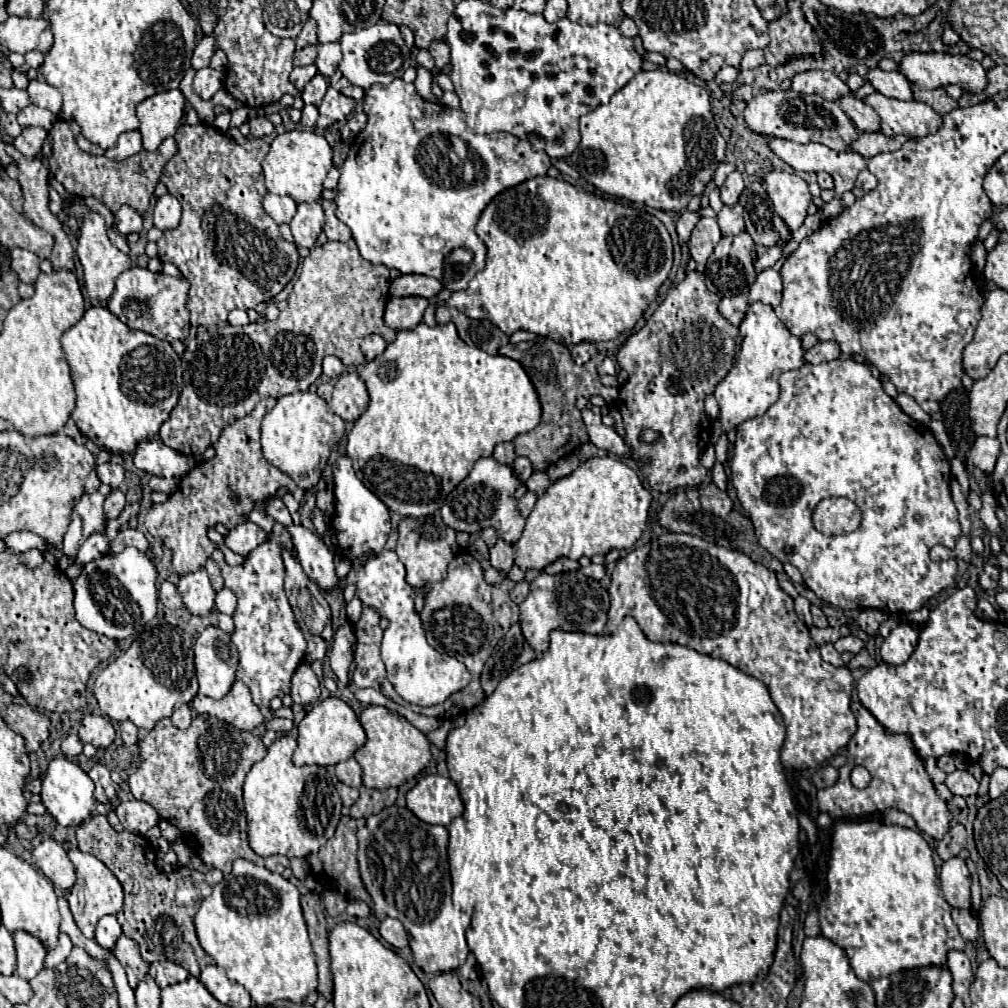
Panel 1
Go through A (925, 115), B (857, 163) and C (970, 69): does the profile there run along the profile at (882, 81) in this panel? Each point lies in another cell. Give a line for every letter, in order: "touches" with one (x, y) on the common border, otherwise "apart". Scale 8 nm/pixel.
A: touches (893, 97)
B: apart
C: touches (904, 76)

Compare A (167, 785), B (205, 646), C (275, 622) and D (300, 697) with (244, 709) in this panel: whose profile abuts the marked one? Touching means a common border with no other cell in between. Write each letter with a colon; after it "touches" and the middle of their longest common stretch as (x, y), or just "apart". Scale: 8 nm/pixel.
A: touches (225, 721)
B: touches (217, 699)
C: touches (250, 692)
D: apart

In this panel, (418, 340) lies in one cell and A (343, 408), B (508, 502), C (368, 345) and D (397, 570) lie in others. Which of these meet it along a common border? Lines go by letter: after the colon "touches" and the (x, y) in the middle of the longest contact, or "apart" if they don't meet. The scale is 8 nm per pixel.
A: touches (368, 395)
B: touches (462, 480)
C: touches (379, 355)
D: touches (374, 493)

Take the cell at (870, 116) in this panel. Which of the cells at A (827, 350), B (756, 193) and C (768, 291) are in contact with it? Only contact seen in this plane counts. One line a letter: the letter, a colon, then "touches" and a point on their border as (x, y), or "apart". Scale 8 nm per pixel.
A: apart
B: apart
C: apart

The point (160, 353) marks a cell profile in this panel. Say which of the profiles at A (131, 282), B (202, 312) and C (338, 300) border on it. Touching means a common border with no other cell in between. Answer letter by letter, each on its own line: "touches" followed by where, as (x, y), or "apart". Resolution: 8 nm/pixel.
A: touches (136, 329)
B: apart
C: touches (178, 396)

